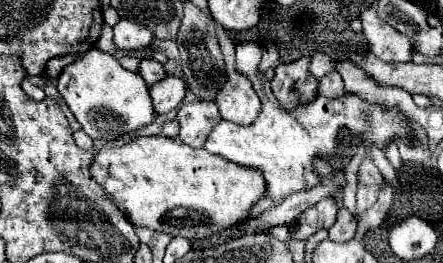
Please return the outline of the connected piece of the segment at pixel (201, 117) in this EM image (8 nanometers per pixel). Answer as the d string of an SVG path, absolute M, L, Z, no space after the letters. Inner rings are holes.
M194 102L178 108L176 122L180 124L178 140L192 148L202 148L212 128L220 122L220 112L214 102Z

